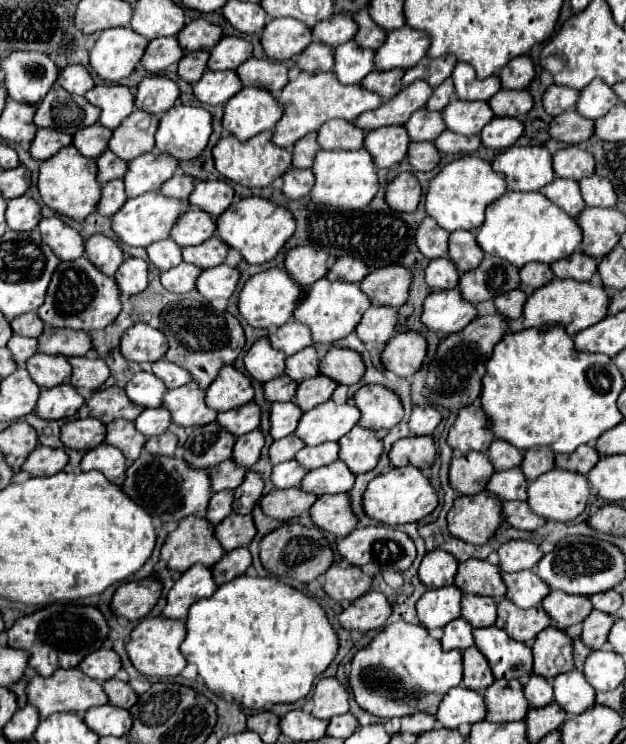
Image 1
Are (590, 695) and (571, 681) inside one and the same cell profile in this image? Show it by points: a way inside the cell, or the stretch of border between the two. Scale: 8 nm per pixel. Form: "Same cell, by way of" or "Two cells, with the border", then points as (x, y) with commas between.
Same cell, by way of (581, 689)

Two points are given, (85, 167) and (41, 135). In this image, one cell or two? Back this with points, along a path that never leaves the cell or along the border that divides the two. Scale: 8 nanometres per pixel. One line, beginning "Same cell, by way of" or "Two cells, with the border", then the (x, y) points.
Two cells, with the border (40, 163), (42, 163), (44, 160), (47, 160), (48, 158), (51, 158), (52, 156), (55, 156), (62, 148), (73, 145)

